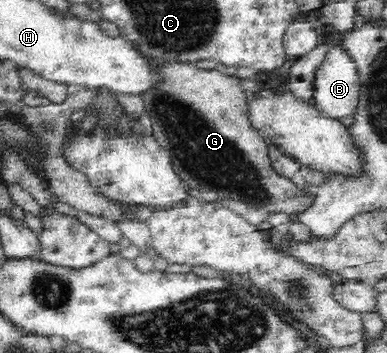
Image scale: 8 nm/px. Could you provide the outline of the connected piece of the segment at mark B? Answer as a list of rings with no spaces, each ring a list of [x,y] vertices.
[[[332,42],[314,79],[316,110],[330,119],[337,120],[353,115],[359,105],[360,89],[362,89],[362,82],[360,82],[356,62],[347,54],[343,46],[333,46]]]

